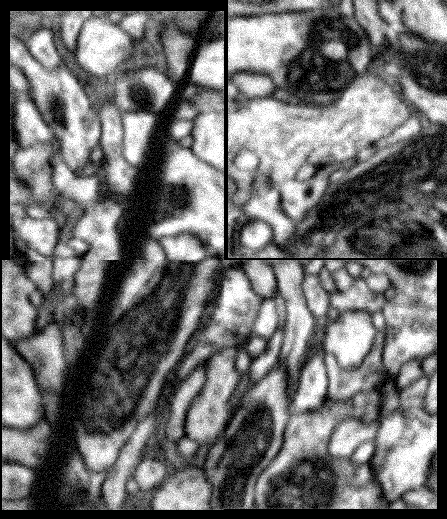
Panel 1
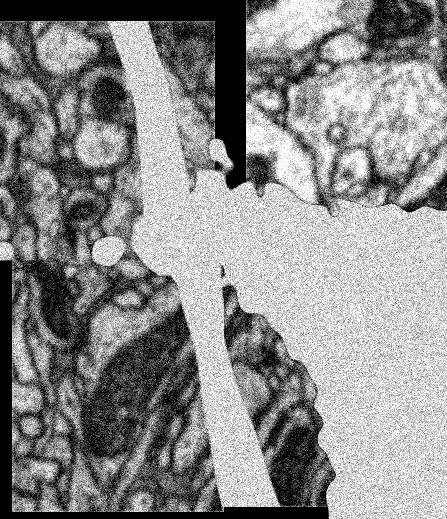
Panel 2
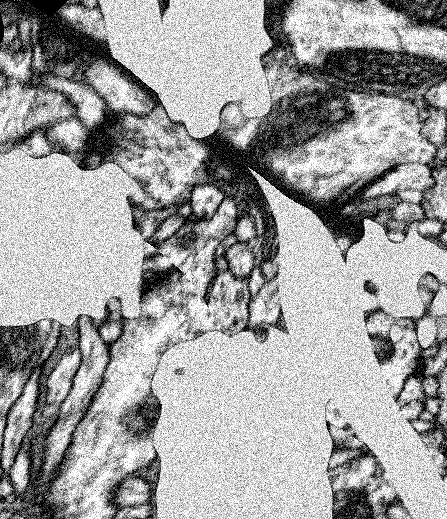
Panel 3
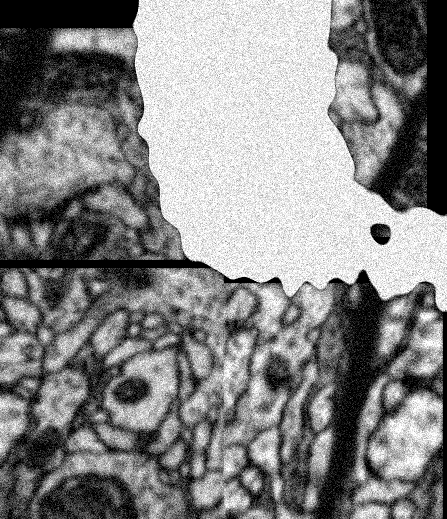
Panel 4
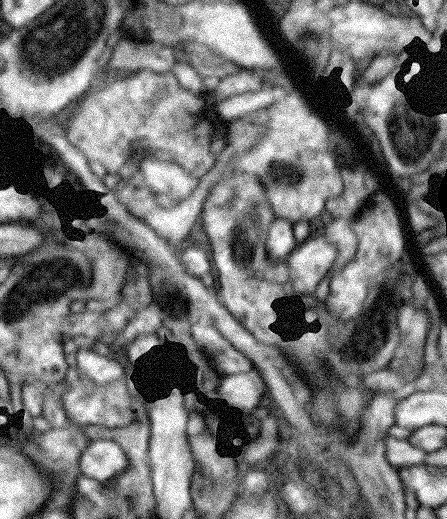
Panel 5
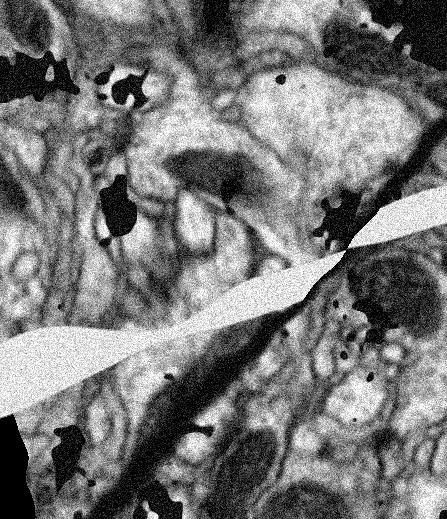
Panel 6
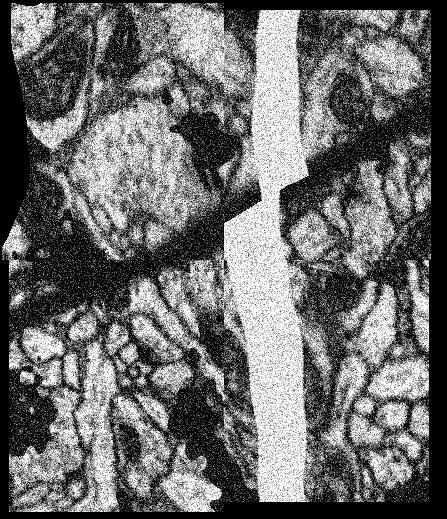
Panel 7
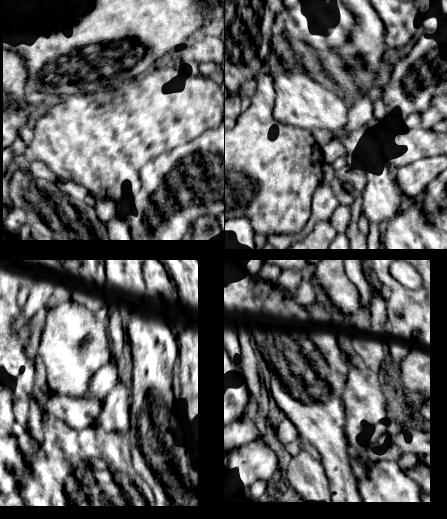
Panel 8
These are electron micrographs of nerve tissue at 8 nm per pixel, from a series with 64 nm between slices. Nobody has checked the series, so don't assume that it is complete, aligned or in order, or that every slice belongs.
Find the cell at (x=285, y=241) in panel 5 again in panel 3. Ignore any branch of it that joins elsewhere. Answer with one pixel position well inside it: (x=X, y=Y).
(x=207, y=199)

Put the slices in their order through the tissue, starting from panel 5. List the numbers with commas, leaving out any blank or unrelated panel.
5, 7, 2, 1, 6, 8, 4, 3

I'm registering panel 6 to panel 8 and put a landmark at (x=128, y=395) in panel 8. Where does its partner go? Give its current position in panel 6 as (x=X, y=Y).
(x=292, y=434)

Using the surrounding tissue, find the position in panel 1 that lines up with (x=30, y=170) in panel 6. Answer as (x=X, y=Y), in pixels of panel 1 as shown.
(x=41, y=242)

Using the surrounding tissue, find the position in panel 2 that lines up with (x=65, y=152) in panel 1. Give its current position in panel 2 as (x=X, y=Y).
(x=16, y=135)

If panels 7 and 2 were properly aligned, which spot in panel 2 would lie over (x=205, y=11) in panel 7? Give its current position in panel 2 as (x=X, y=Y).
(x=286, y=0)

